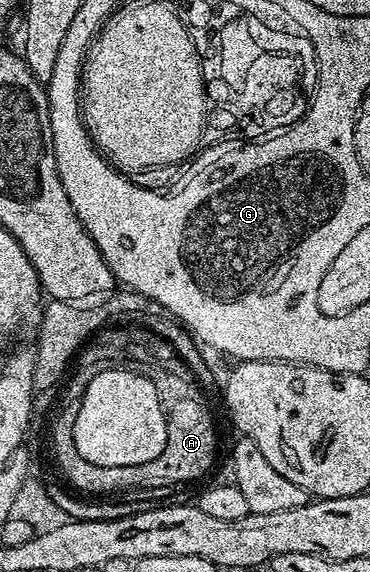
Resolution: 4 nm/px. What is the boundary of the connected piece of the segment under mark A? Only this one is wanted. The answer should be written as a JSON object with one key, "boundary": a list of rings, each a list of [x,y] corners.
{"boundary":[[[177,370],[155,374],[153,385],[167,420],[167,442],[163,446],[163,454],[159,454],[159,458],[151,458],[151,462],[143,462],[139,466],[121,466],[121,472],[113,472],[113,466],[89,468],[91,462],[82,458],[75,448],[51,448],[62,474],[69,479],[67,484],[70,489],[89,498],[105,498],[109,496],[105,488],[112,488],[115,494],[128,494],[134,489],[153,487],[176,489],[179,484],[189,484],[200,476],[208,477],[212,473],[219,460],[217,428],[213,425],[213,416],[205,401],[206,393],[188,375],[180,376]]]}

